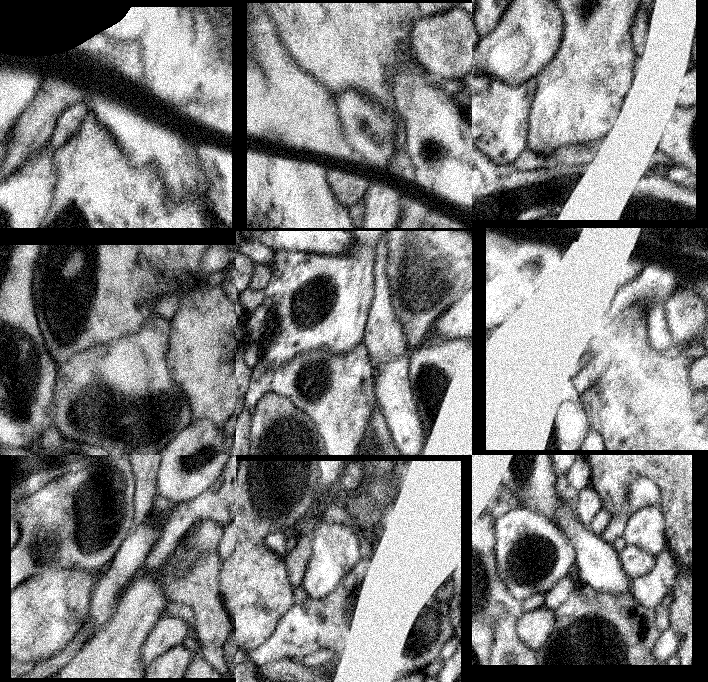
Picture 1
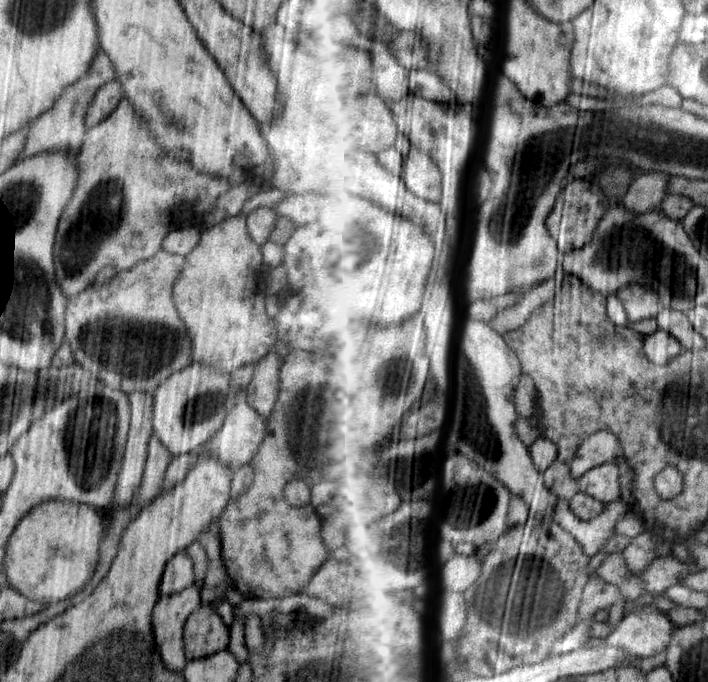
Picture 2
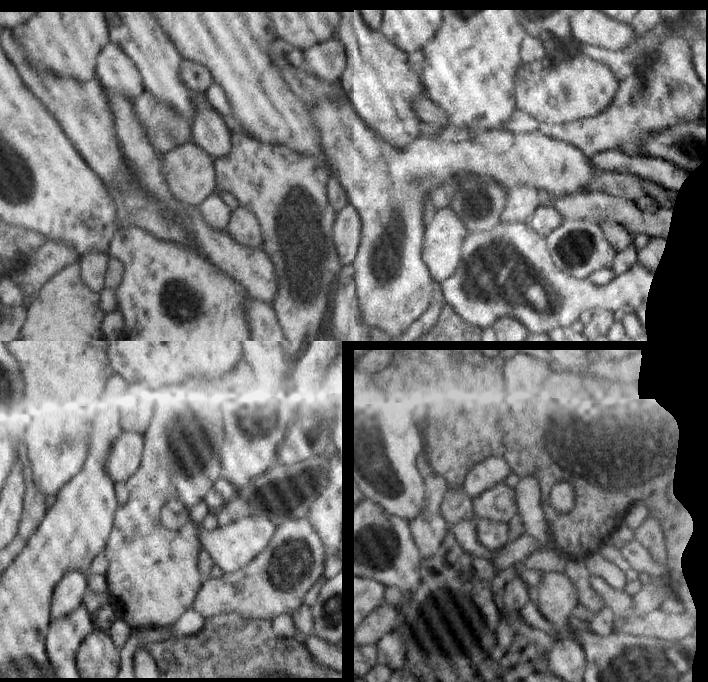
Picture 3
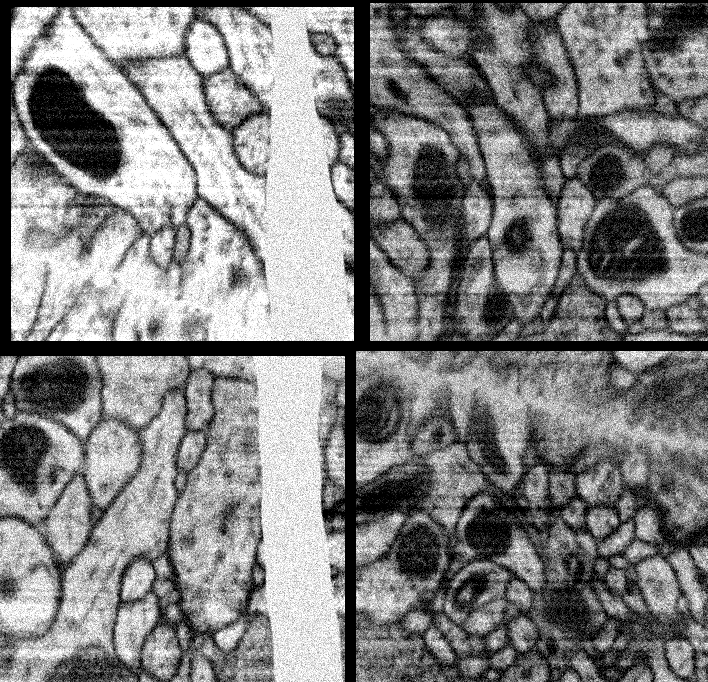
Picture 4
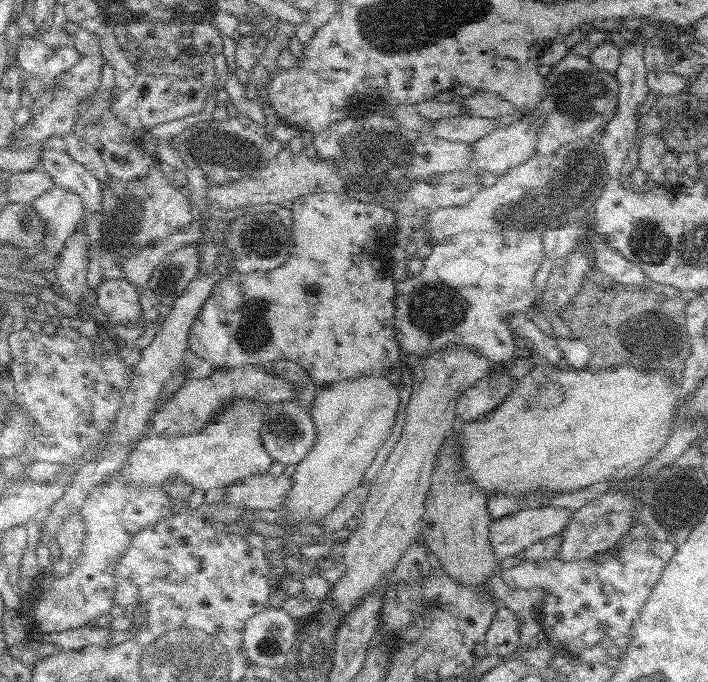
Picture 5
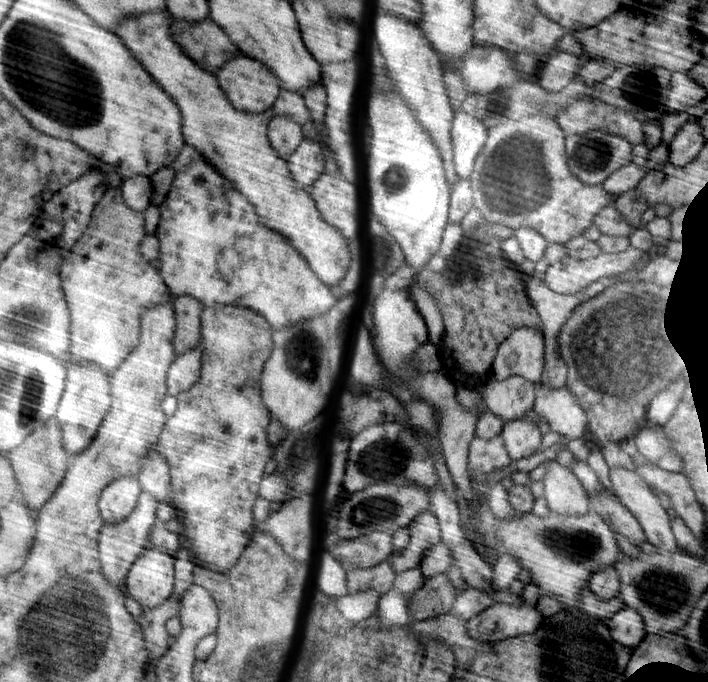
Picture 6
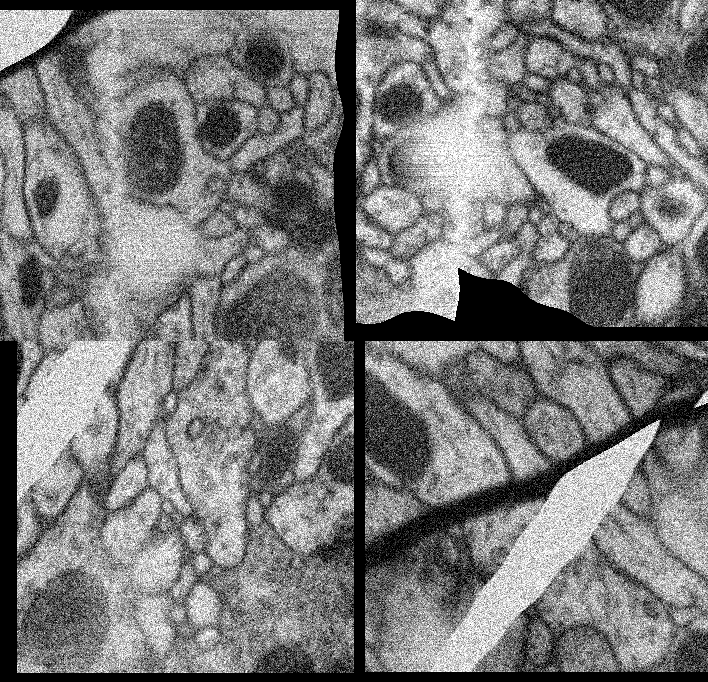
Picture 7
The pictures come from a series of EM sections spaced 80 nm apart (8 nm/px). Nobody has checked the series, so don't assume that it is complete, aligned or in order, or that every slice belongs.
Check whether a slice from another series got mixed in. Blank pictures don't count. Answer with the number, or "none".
5

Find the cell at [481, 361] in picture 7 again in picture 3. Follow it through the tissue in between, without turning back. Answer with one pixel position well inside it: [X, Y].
[168, 129]

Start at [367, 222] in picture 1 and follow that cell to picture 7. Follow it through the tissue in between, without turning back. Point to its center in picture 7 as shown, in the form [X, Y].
[634, 488]

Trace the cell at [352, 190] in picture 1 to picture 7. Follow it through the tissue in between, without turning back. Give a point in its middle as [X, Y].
[555, 429]

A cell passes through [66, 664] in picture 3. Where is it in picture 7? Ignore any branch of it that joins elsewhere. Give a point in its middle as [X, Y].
[127, 532]

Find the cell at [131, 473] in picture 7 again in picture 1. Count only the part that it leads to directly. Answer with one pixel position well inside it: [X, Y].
[170, 631]

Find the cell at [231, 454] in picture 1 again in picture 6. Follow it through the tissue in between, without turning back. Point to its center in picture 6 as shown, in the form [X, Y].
[189, 312]

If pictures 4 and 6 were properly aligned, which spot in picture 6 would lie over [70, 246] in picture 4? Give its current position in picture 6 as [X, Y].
[37, 191]

